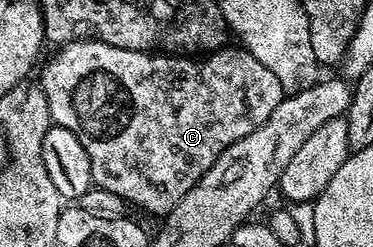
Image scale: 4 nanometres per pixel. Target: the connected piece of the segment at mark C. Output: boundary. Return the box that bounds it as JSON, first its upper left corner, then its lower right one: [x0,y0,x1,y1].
[39,39,283,214]

